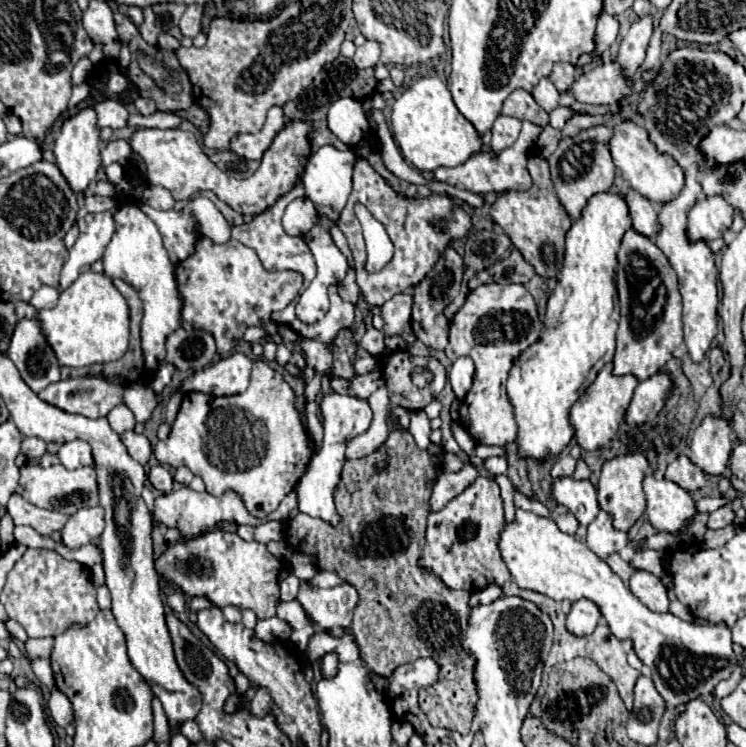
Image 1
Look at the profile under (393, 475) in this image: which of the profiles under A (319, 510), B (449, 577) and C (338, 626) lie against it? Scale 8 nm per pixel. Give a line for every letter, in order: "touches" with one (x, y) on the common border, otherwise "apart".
A: touches (334, 502)
B: touches (431, 570)
C: touches (356, 603)

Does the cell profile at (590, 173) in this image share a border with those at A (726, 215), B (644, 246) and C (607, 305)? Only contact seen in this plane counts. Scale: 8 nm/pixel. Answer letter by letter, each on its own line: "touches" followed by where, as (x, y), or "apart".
A: apart
B: apart
C: touches (587, 200)

